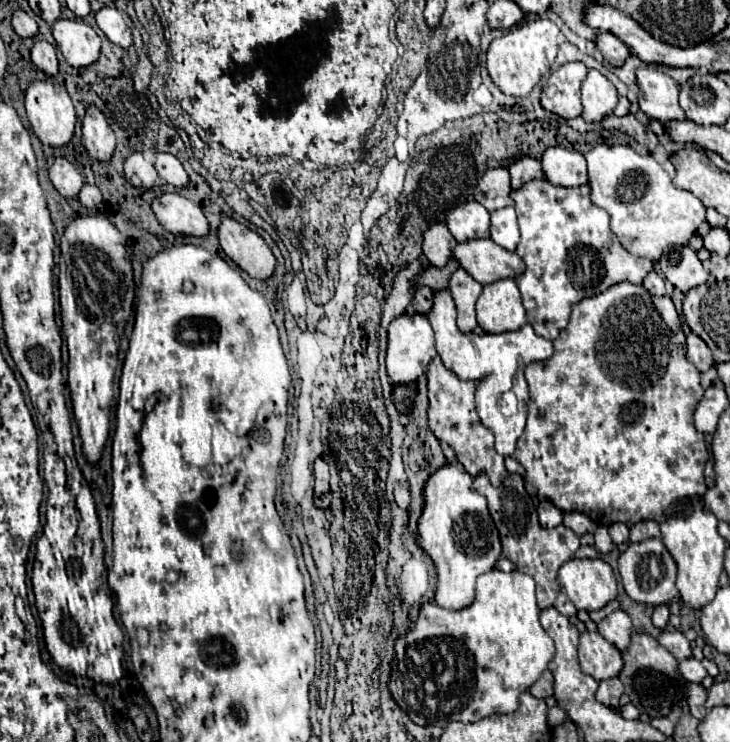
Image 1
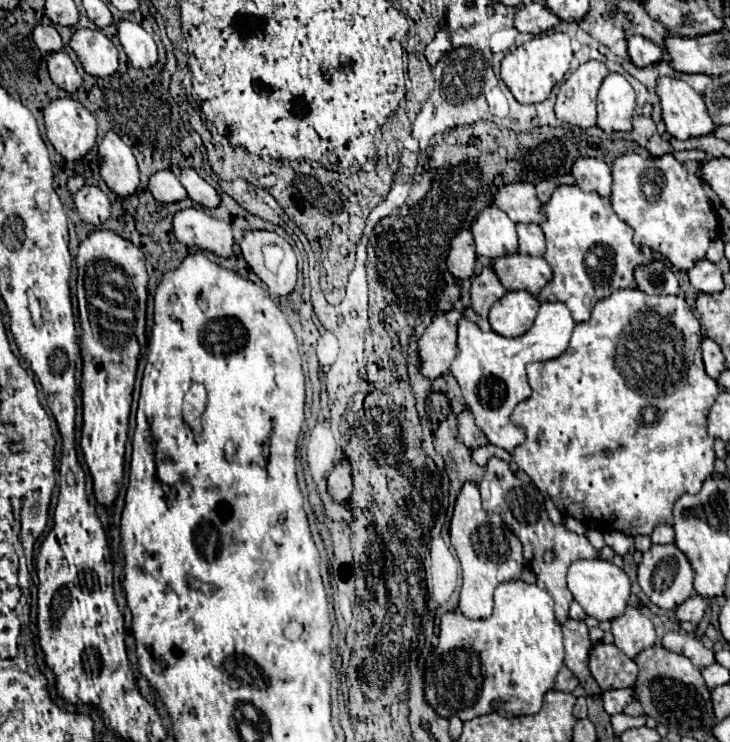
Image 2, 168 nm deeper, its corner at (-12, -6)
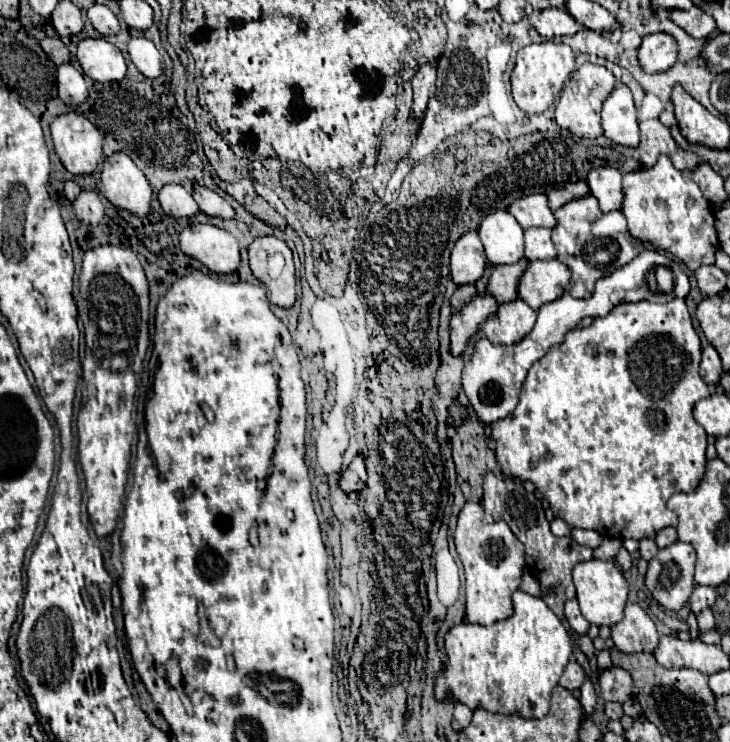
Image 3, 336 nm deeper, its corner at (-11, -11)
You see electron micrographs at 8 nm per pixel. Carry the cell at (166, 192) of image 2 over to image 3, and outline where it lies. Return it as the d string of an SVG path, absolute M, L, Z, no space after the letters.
M167 184L159 192L161 208L173 218L191 218L199 212L197 202L193 200L191 192L185 190L181 184Z

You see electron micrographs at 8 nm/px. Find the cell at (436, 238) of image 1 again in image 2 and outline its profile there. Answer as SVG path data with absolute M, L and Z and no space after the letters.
M462 231L460 235L454 237L450 251L448 251L448 271L456 279L468 279L474 273L474 263L476 263L476 253L474 253L474 239L470 231Z

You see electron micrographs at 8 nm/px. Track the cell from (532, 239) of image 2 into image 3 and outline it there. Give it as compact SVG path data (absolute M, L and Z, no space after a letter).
M529 228L525 230L525 256L529 260L549 260L557 258L551 228Z

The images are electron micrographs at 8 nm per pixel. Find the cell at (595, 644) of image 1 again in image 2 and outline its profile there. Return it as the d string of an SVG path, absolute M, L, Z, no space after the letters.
M596 643L590 649L590 663L588 663L594 679L602 687L602 691L608 689L624 689L634 687L638 667L634 659L626 657L616 645L608 643Z

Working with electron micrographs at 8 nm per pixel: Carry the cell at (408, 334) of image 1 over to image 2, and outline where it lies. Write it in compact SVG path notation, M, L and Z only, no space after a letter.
M454 309L438 313L418 339L418 369L424 377L434 381L448 373L450 363L456 357L456 325L460 317L462 313Z

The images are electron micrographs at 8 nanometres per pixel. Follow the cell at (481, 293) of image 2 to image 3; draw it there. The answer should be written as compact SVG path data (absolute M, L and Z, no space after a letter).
M521 258L519 262L511 264L511 266L495 266L487 292L493 294L497 298L497 302L511 302L517 298L517 286L519 280L527 268L529 260Z

